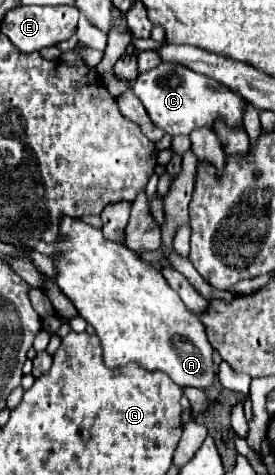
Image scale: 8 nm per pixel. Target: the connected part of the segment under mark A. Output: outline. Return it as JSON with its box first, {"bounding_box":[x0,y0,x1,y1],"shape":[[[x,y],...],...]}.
{"bounding_box":[36,216,214,388],"shape":[[[62,216],[58,228],[58,240],[48,244],[40,242],[36,246],[40,254],[46,254],[56,268],[56,284],[72,300],[78,314],[96,330],[96,336],[104,348],[104,364],[108,368],[122,368],[130,362],[146,370],[166,372],[178,386],[208,388],[214,382],[214,362],[212,346],[206,338],[204,324],[186,310],[178,292],[170,288],[166,278],[148,262],[144,262],[136,252],[120,242],[110,242],[102,236],[100,228],[88,226],[78,218]]]}

